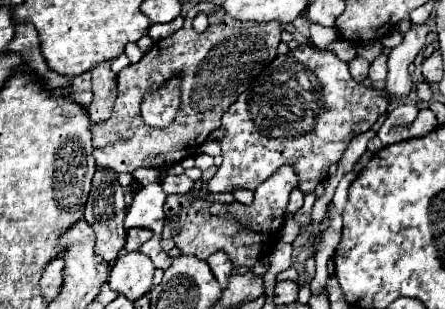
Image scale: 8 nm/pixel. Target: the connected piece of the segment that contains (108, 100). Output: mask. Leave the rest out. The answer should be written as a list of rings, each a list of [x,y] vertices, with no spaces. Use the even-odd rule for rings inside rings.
[[[111,61],[99,63],[93,71],[93,101],[87,107],[87,117],[91,123],[105,121],[111,117],[117,97],[117,75],[111,71]]]

